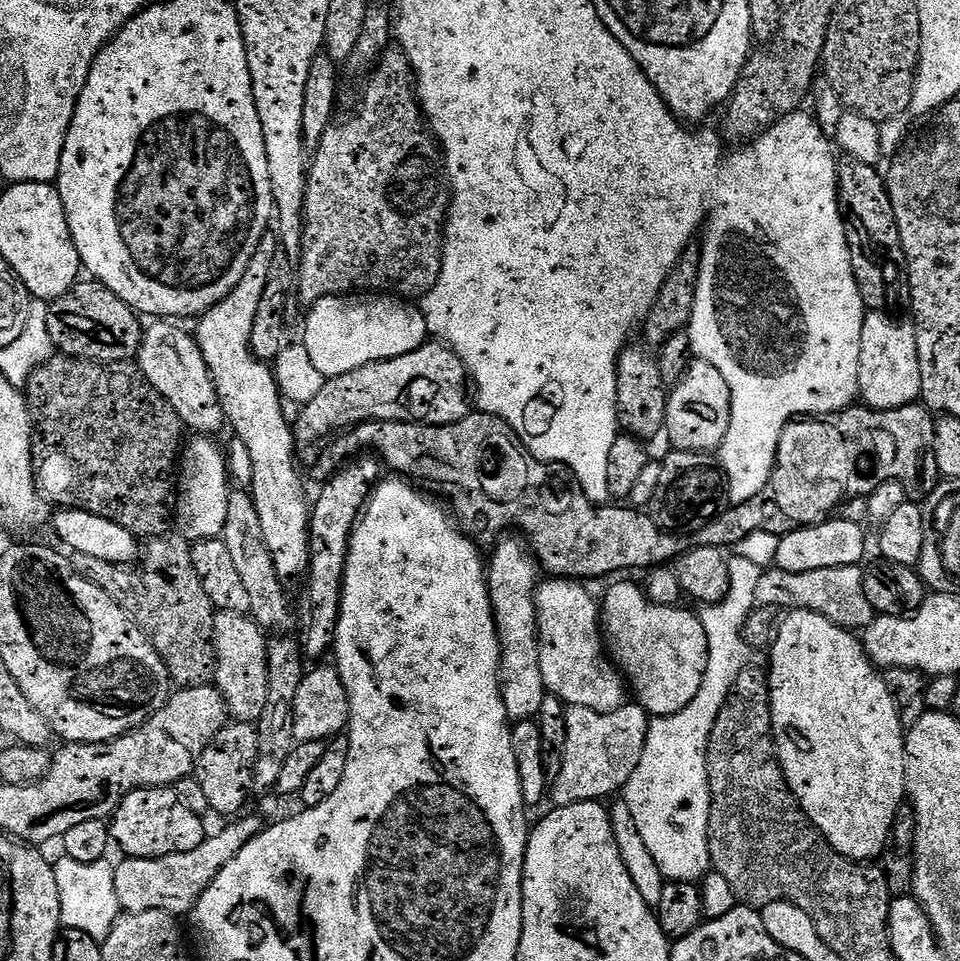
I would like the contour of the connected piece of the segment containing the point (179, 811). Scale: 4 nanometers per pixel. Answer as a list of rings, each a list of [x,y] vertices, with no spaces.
[[[139,788],[125,796],[110,817],[110,836],[120,843],[123,855],[137,860],[153,860],[156,856],[170,856],[174,852],[189,852],[198,847],[201,841],[201,821],[197,813],[187,812],[180,804],[172,804],[167,808],[167,791],[155,793],[160,804],[151,804],[147,800],[149,789]]]

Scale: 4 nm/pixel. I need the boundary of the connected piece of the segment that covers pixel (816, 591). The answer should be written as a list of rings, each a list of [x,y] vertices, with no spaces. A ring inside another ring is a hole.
[[[851,564],[809,572],[768,570],[758,584],[756,603],[760,606],[773,604],[776,608],[784,608],[783,610],[795,610],[802,604],[808,612],[822,614],[838,626],[849,630],[863,630],[872,625],[878,613],[870,606],[865,588],[866,572],[862,569],[863,567]],[[800,584],[804,584],[804,600],[799,600]]]

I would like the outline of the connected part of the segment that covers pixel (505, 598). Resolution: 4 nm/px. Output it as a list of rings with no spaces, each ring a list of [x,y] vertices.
[[[504,538],[495,545],[492,560],[490,556],[490,563],[486,568],[486,575],[488,577],[488,593],[492,595],[492,612],[496,615],[496,629],[500,635],[500,662],[498,665],[498,671],[500,673],[500,689],[502,690],[502,696],[504,698],[504,705],[506,706],[506,712],[508,714],[509,721],[519,722],[522,720],[531,720],[539,717],[540,707],[544,704],[544,696],[546,697],[546,689],[544,686],[544,679],[542,678],[542,666],[540,665],[540,621],[537,615],[536,609],[536,590],[542,580],[542,569],[529,545],[525,543],[523,539],[520,540],[508,540]]]

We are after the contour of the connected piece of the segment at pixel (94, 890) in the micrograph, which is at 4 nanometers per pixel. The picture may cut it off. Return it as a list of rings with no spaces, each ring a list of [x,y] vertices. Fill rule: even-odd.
[[[67,858],[55,861],[58,898],[60,899],[60,923],[64,928],[82,930],[90,938],[103,942],[122,915],[118,902],[118,890],[114,890],[116,873],[107,859],[98,862],[74,862]]]

